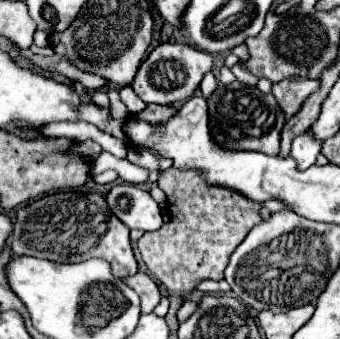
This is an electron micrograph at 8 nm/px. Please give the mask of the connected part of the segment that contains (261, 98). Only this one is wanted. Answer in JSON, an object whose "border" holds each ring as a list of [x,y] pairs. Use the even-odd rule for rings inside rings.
{"border":[[[233,81],[231,85],[219,85],[207,99],[207,103],[209,127],[213,129],[213,137],[217,139],[217,143],[227,149],[261,151],[265,155],[279,153],[279,139],[285,125],[285,115],[271,93],[261,93],[257,87],[247,87],[239,81]]]}

